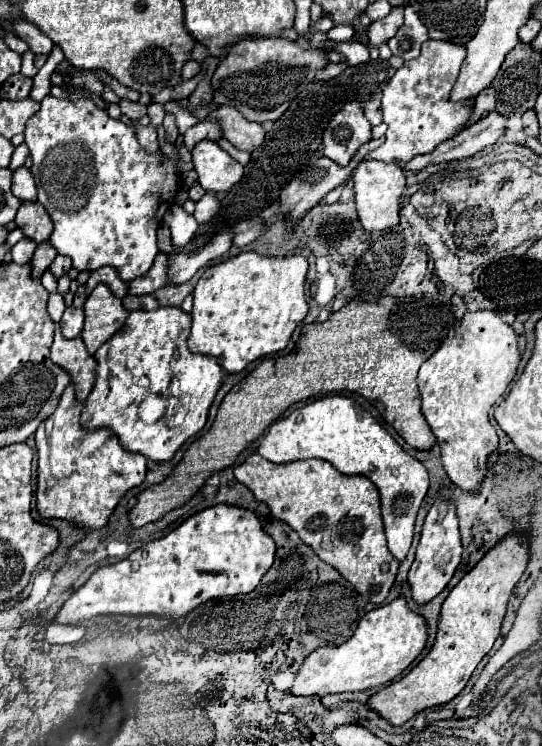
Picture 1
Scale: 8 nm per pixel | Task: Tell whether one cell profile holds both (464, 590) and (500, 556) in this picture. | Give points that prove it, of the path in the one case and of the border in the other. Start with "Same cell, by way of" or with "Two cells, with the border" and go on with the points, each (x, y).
Same cell, by way of (472, 600)

